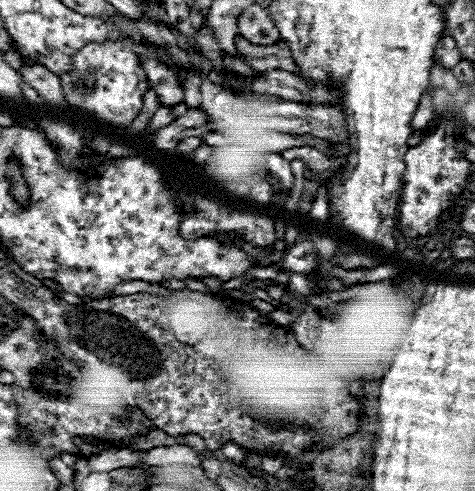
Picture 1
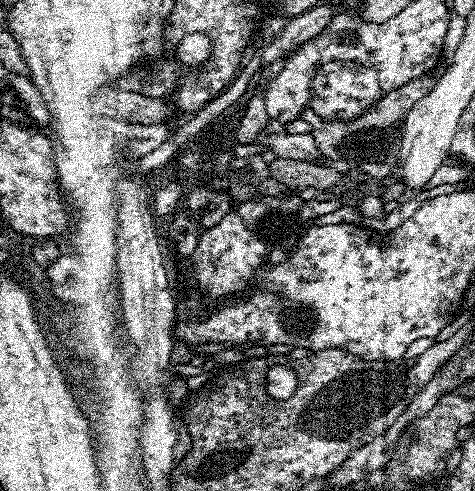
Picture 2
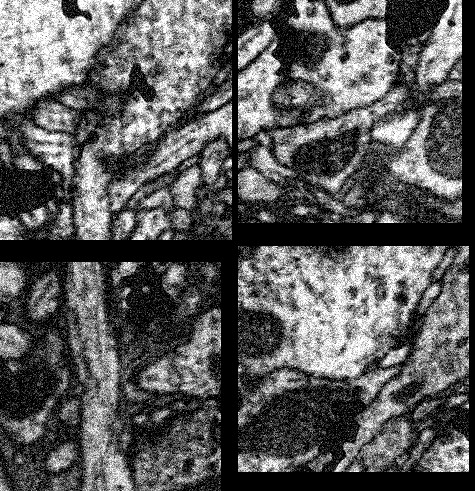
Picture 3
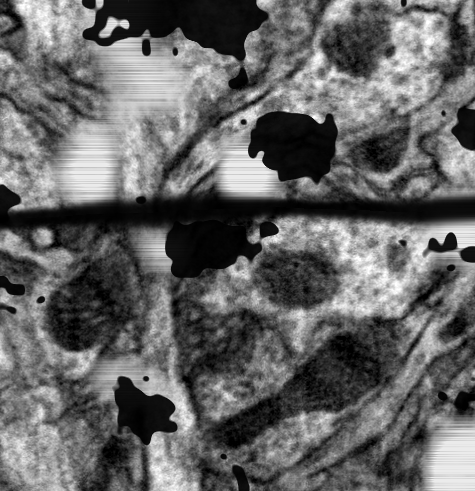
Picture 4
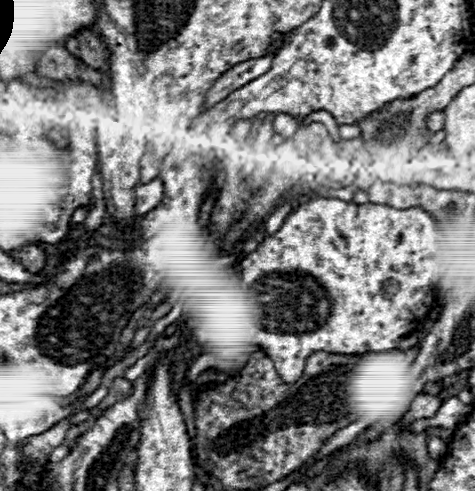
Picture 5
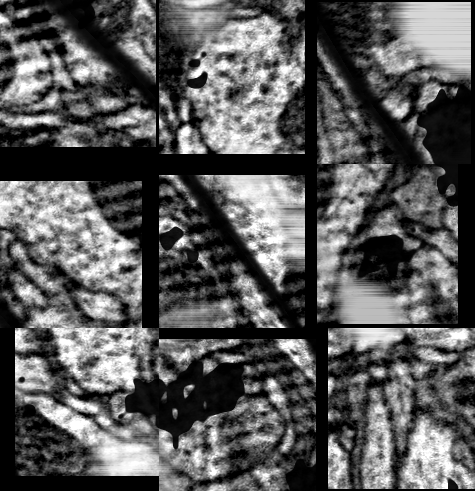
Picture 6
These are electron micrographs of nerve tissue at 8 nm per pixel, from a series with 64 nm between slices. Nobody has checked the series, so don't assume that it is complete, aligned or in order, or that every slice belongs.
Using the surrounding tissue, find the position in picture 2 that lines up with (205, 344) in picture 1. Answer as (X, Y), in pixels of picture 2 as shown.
(265, 401)

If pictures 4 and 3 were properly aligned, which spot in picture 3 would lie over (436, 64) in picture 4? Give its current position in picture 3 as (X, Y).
(390, 72)

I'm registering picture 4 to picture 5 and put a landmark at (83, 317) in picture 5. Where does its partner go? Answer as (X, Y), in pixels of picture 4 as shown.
(93, 296)

